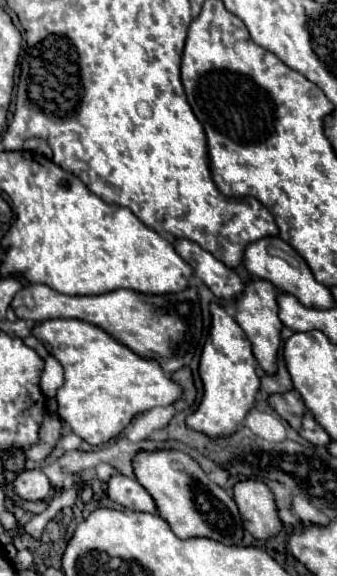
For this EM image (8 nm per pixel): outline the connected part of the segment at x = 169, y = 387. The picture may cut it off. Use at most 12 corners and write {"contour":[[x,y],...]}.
{"contour":[[79,319],[33,335],[65,369],[59,417],[89,445],[183,391]]}

